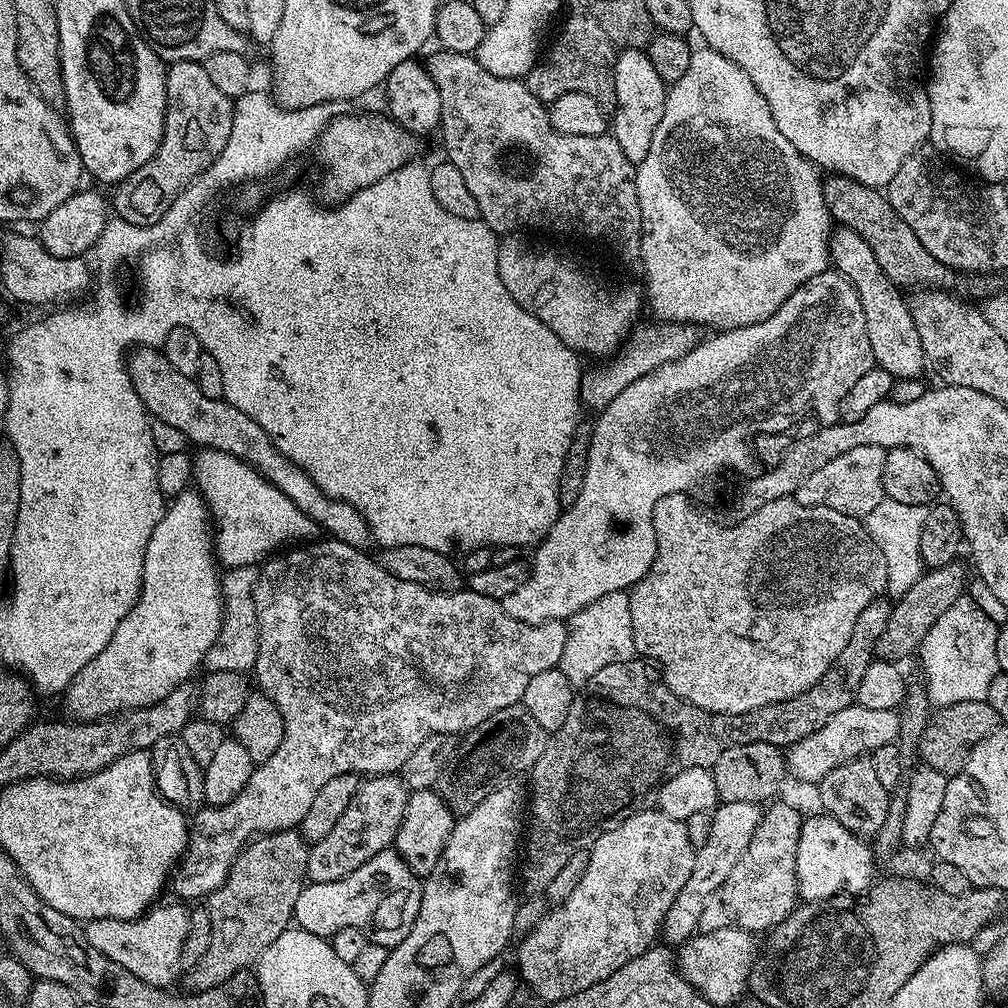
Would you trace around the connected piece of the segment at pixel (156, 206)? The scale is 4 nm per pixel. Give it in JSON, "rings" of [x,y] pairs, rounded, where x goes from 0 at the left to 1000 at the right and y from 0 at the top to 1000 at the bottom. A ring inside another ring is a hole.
{"rings":[[[193,60],[174,61],[165,71],[165,97],[167,98],[167,108],[163,114],[163,136],[159,142],[159,147],[153,153],[153,157],[149,161],[145,161],[145,165],[133,169],[133,173],[129,173],[125,178],[114,184],[113,190],[115,190],[115,195],[110,195],[109,198],[110,205],[118,217],[137,224],[149,224],[153,220],[157,220],[161,216],[161,212],[165,212],[165,208],[169,208],[169,204],[175,199],[175,194],[181,192],[183,187],[186,187],[195,175],[201,173],[210,164],[212,157],[216,157],[216,153],[220,153],[220,145],[224,145],[224,137],[228,137],[228,125],[230,124],[230,112],[232,110],[231,100],[227,99],[224,93],[220,93],[220,89],[216,89],[216,85],[212,85],[212,81],[208,81],[201,63]]]}

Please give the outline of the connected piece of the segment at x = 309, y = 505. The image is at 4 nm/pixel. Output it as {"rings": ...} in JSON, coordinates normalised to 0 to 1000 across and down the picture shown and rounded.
{"rings":[[[140,343],[134,346],[126,354],[125,364],[133,379],[133,387],[137,387],[137,395],[141,395],[143,406],[147,408],[148,413],[173,423],[184,432],[187,438],[191,441],[199,440],[199,445],[223,448],[244,458],[269,480],[276,482],[276,486],[280,486],[280,490],[284,490],[284,494],[288,494],[288,498],[292,498],[292,502],[296,502],[300,510],[304,510],[313,519],[314,525],[321,527],[322,524],[325,527],[322,529],[328,535],[338,536],[343,538],[343,542],[358,546],[370,543],[369,524],[363,514],[359,514],[359,510],[351,506],[351,502],[333,496],[330,492],[324,492],[304,466],[288,458],[288,454],[284,454],[284,450],[280,450],[276,442],[272,442],[264,427],[260,427],[260,423],[256,423],[252,415],[244,415],[240,407],[236,407],[223,396],[204,395],[204,391],[200,391],[191,374],[177,371],[177,367],[173,367],[173,363],[165,359],[159,345]]]}

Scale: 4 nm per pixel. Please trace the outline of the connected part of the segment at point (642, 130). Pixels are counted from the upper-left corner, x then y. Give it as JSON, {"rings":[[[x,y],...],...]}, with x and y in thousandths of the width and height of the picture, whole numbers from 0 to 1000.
{"rings":[[[622,48],[616,52],[609,65],[609,89],[611,106],[605,115],[605,134],[617,145],[617,153],[628,165],[633,165],[645,150],[645,141],[649,141],[649,129],[657,121],[661,84],[653,77],[649,62],[645,62],[642,51],[637,48]]]}

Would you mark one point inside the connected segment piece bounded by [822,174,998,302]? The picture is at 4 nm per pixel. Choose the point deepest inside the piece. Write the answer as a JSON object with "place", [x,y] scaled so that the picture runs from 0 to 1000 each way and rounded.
{"place":[860,209]}

